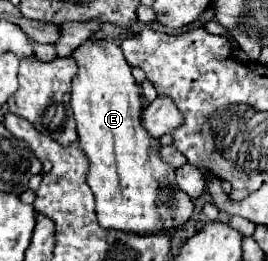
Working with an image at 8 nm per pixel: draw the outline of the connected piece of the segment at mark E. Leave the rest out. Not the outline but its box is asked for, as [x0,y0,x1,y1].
[71,39,193,233]

